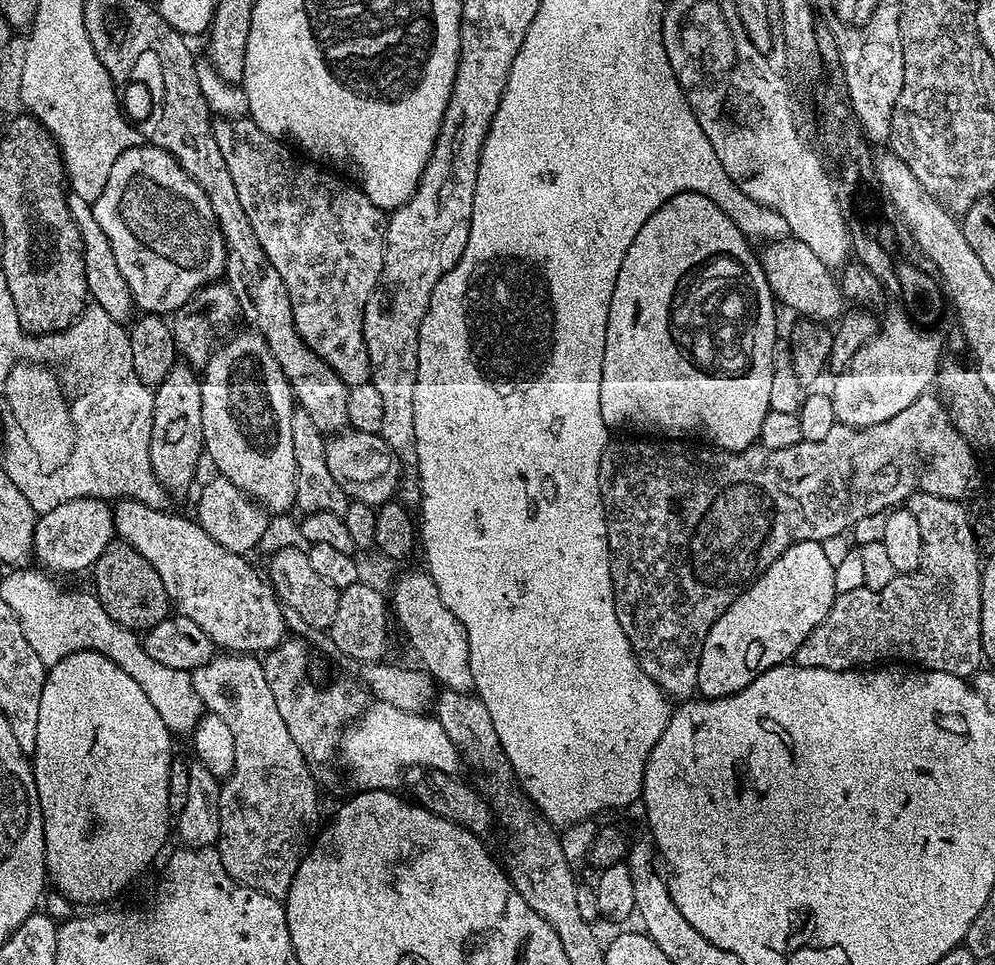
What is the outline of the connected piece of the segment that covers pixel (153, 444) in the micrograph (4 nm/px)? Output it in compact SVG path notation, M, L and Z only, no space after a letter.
M177 362L162 378L160 384L155 385L152 397L154 398L154 414L152 415L152 429L150 430L150 464L154 466L154 474L164 491L169 494L184 492L192 484L196 476L196 467L200 464L200 456L205 455L204 435L202 434L202 390L201 377L197 369L191 364Z

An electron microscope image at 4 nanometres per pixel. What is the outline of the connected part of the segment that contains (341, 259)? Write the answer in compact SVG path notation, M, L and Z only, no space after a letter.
M220 118L212 129L218 150L222 150L222 158L226 158L230 169L234 190L238 190L238 202L246 210L266 258L274 262L274 270L286 282L298 334L349 386L369 383L372 371L370 354L366 354L364 311L382 270L385 213L355 183L347 184L332 173L335 171L325 170L319 163L297 154L285 141L266 134L251 118Z

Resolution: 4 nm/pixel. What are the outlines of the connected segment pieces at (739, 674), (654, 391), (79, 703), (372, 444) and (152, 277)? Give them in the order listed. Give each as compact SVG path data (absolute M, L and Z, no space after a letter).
M818 540L792 544L724 611L722 618L710 626L710 634L706 634L702 658L698 662L696 690L701 697L717 700L734 694L750 686L758 674L779 664L787 664L795 657L798 646L802 646L802 642L806 642L808 635L820 625L822 618L826 618L838 595L834 586L836 565L824 548L827 547Z
M683 192L674 198L665 200L661 208L656 208L654 214L646 218L646 222L640 225L638 234L630 242L630 246L624 250L622 258L622 270L618 270L618 278L614 282L614 294L610 298L610 314L606 322L606 350L602 358L602 390L598 390L598 402L602 402L602 422L610 430L616 428L633 428L633 433L643 434L648 438L663 438L665 440L678 440L681 442L703 442L705 445L713 448L720 448L723 452L741 452L747 448L753 447L760 439L763 419L766 418L770 409L770 378L772 377L772 359L774 354L766 356L766 364L760 364L760 372L750 374L748 380L741 382L729 382L722 380L707 380L701 378L699 373L692 372L688 364L680 356L676 356L675 349L670 347L668 340L668 295L670 294L670 285L676 284L676 275L680 273L686 265L690 266L695 260L700 260L700 252L740 252L740 257L748 260L753 256L753 249L746 246L746 237L740 231L739 226L732 221L721 208L710 198L706 198L697 192Z
M82 650L70 654L66 658L62 658L62 662L51 665L47 669L44 677L44 685L42 686L42 702L38 702L38 738L34 750L30 753L32 762L32 773L36 779L36 789L38 790L38 802L42 806L42 818L44 819L44 867L46 869L46 876L49 881L56 883L56 888L68 900L73 900L76 904L96 904L92 906L104 906L107 900L112 900L160 851L164 848L164 843L168 840L168 823L173 823L174 817L167 808L167 782L170 778L170 768L174 763L172 757L172 740L174 740L173 733L169 732L166 722L162 722L162 717L159 716L158 710L154 710L154 706L150 702L150 698L146 698L142 686L138 686L138 682L134 682L134 678L130 678L130 674L126 674L126 670L122 670L122 666L118 666L114 662L110 662L110 658L106 658L100 652L91 652L90 650Z
M345 430L327 437L322 449L323 467L338 482L341 493L349 501L358 500L381 506L397 495L402 479L402 465L396 451L379 434Z
M141 146L126 150L110 170L102 194L91 204L94 210L94 225L106 234L114 262L126 278L135 307L144 314L175 314L195 292L206 284L219 281L224 276L224 237L210 206L210 198L182 170L182 166L166 150Z

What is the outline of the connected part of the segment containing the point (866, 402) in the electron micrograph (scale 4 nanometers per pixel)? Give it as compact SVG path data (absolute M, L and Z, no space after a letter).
M903 310L895 311L883 317L885 320L877 327L876 335L861 346L844 369L835 373L830 395L837 424L851 428L878 426L878 422L902 414L914 398L925 395L933 387L945 341L939 331L922 328L912 323Z

